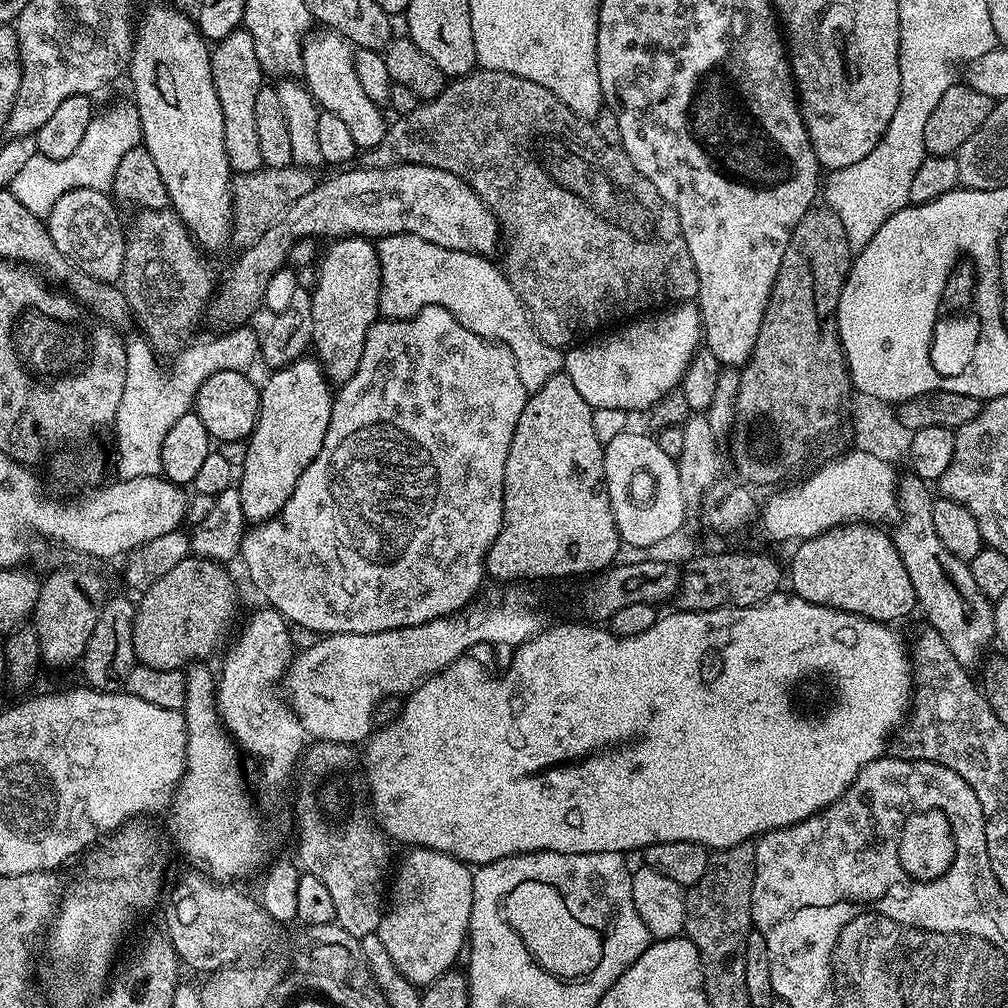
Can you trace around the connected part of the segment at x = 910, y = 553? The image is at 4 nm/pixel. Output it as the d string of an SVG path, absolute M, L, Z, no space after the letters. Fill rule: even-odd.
M915 474L909 476L909 480L902 484L900 529L893 531L891 538L908 568L919 607L924 607L928 615L927 623L940 631L959 664L979 665L980 655L996 640L996 609L993 601L980 591L969 561L955 556L942 538L938 538L932 513L934 496L928 493L929 485Z

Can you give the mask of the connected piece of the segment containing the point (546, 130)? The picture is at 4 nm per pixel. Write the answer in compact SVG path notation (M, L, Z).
M489 68L473 70L466 76L445 83L442 91L433 100L421 103L420 107L415 108L410 114L396 116L389 123L388 135L384 140L378 142L378 146L367 149L363 156L362 164L365 168L387 168L401 163L425 164L431 168L446 170L465 180L488 203L488 207L499 220L501 229L506 233L503 271L508 281L512 283L512 289L519 294L520 300L527 308L536 332L552 348L567 349L584 338L579 336L584 336L587 332L596 332L604 327L607 329L617 322L631 321L649 310L660 310L673 302L692 302L700 295L698 270L694 266L694 258L690 258L690 246L686 246L686 238L682 234L682 222L678 218L675 206L666 202L662 194L658 194L658 186L654 186L654 182L650 182L650 178L646 178L646 174L642 174L638 166L630 162L621 145L606 142L606 138L598 134L595 123L574 114L574 110L570 110L557 96L550 94L546 86L538 86L538 82L530 82L526 78L518 78L518 74L502 70Z

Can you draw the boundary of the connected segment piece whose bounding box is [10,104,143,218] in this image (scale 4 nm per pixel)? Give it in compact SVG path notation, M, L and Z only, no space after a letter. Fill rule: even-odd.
M128 104L123 111L120 108L106 110L102 114L97 113L86 128L85 137L82 138L81 145L70 154L69 158L52 159L46 158L40 153L30 158L29 162L21 168L17 176L12 180L10 191L28 210L41 218L47 217L54 203L62 198L62 194L69 193L74 189L92 189L99 192L108 192L113 184L117 174L118 164L122 162L123 155L127 150L139 147L143 141L143 132L141 130L140 112L135 105Z

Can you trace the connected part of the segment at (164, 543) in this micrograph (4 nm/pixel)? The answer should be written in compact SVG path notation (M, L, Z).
M233 486L222 490L222 494L215 496L213 506L209 513L198 521L191 529L192 548L188 548L188 540L183 536L183 531L177 530L170 534L162 534L158 538L149 540L148 543L139 545L138 550L127 553L128 569L124 572L124 580L135 590L143 590L158 582L166 570L174 570L178 562L182 562L191 555L200 556L203 560L229 562L240 556L240 543L244 540L246 521L242 510L242 498L239 487Z

